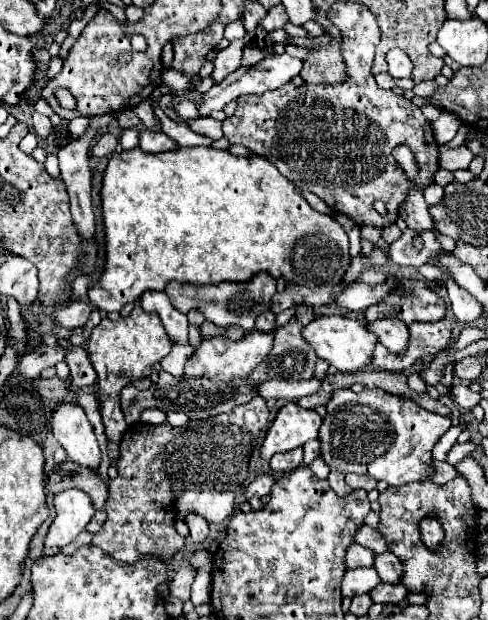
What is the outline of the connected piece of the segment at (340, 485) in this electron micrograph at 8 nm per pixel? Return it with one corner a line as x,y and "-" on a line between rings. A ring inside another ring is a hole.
331,471
331,475
329,475
329,485
331,485
331,489
339,495
339,497
347,497
347,495
351,495
351,487
347,487
347,483
345,483
345,475
343,473
339,473
339,471

